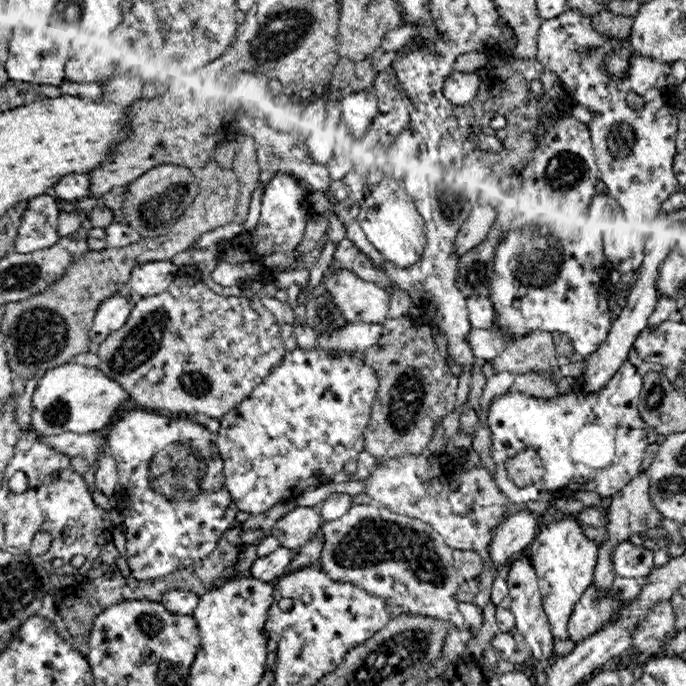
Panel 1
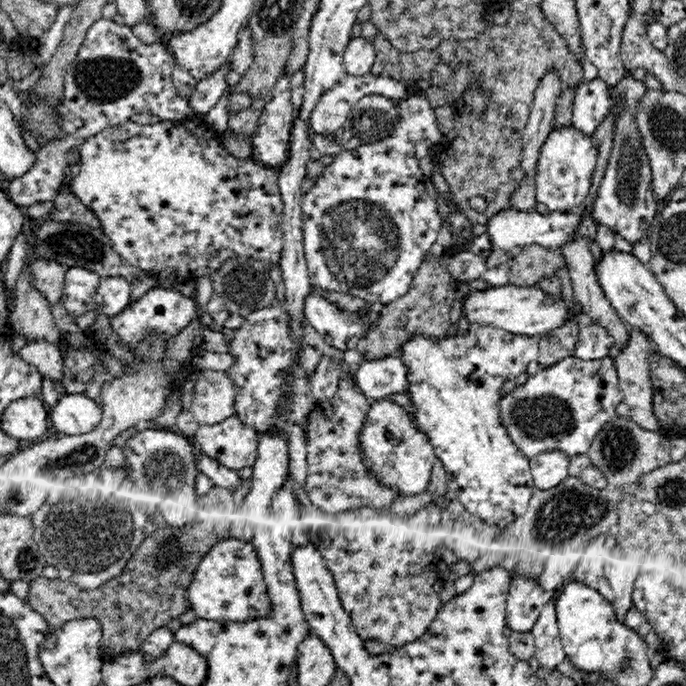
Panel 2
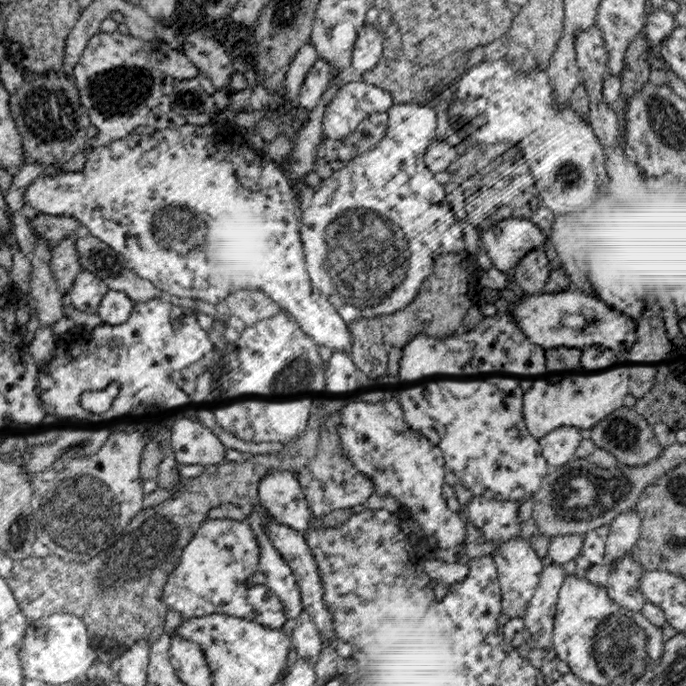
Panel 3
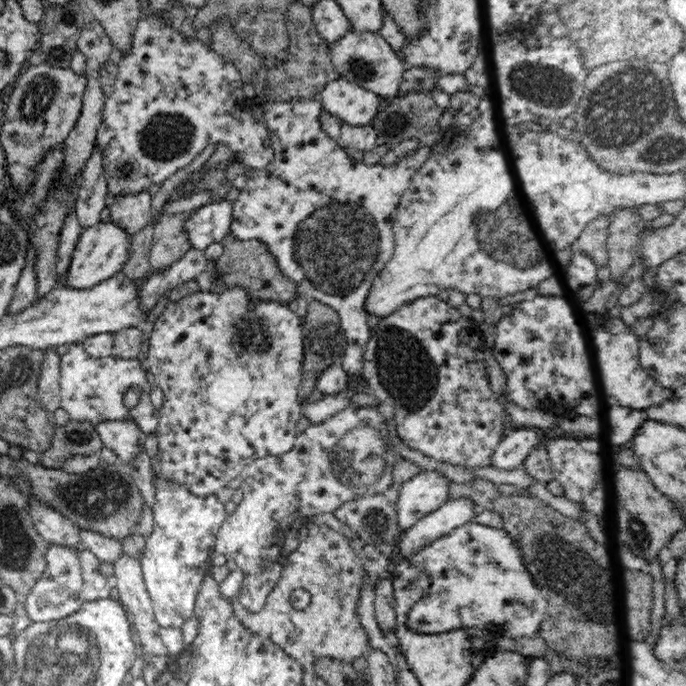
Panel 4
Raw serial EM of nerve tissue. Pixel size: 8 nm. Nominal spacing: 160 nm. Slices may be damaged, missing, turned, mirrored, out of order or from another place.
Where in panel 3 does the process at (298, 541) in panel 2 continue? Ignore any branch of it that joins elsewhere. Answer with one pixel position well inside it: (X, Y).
(280, 493)

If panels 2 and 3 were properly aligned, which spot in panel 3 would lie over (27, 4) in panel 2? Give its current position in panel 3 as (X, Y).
(35, 12)

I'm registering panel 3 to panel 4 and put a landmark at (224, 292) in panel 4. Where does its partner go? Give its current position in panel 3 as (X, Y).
(468, 305)

